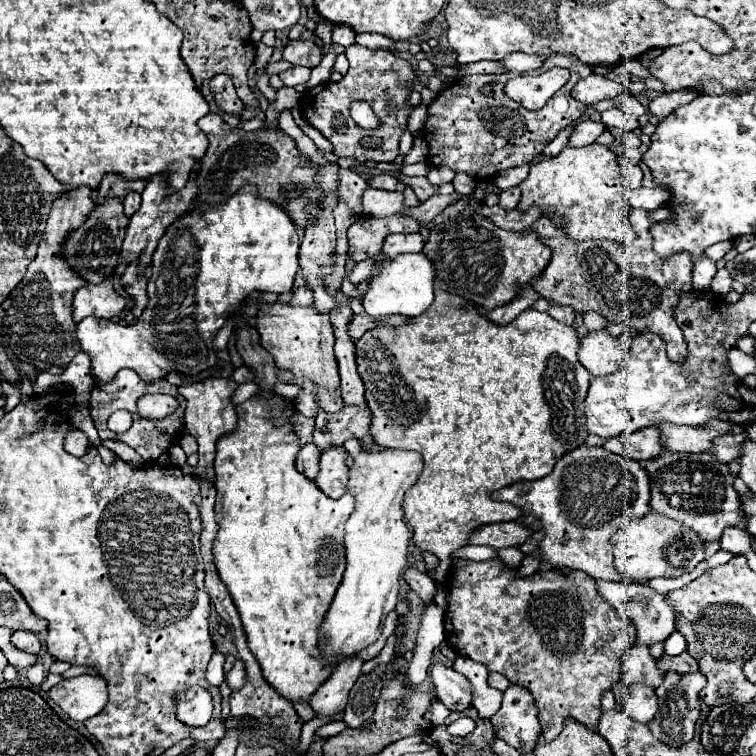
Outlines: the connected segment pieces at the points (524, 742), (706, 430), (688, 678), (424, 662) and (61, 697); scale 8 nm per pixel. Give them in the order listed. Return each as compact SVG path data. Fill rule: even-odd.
M511 685L503 693L503 705L491 717L491 725L497 737L523 755L533 753L539 743L541 727L537 721L537 707L525 687Z
M713 419L703 427L687 427L687 425L671 425L663 423L659 425L663 435L665 449L673 453L703 453L711 449L711 443L715 437L725 435L731 431L731 423Z
M699 671L689 673L689 675L679 675L679 673L667 673L665 675L663 685L655 691L659 697L659 711L657 711L655 719L649 723L651 733L661 743L667 743L671 747L683 747L685 743L689 743L695 737L695 723L699 721L699 715L701 715L699 691L705 685L707 685L707 681Z
M425 603L415 641L415 655L407 669L407 681L411 685L419 685L421 681L425 681L427 669L431 667L433 661L433 651L441 645L443 637L445 637L443 609L437 603Z
M81 675L73 679L63 679L55 687L51 687L47 695L73 721L87 721L105 707L107 683L99 675Z

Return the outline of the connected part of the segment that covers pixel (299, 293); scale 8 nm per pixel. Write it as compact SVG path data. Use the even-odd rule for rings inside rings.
M299 287L293 291L293 299L289 301L289 305L313 305L313 291L309 287Z

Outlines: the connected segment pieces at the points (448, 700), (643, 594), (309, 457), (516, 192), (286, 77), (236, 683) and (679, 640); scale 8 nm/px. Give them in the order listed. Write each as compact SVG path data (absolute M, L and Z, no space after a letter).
M435 663L431 667L431 679L435 683L437 699L449 711L465 711L473 705L471 699L471 683L451 667Z
M597 581L599 593L605 597L607 603L611 603L617 613L623 619L629 619L637 627L637 643L643 643L645 647L651 647L655 643L663 643L673 631L675 631L675 617L677 611L665 601L663 595L655 593L649 585L641 583L607 583L607 581Z
M313 443L301 447L297 459L295 459L295 467L307 477L307 479L315 479L319 473L319 451Z
M511 187L511 189L507 189L507 191L503 191L499 195L499 207L503 207L503 209L515 209L519 199L521 199L521 189L519 187Z
M291 67L283 73L279 73L285 87L295 87L299 83L305 83L305 81L309 81L309 75L311 75L311 69L307 69L307 67Z
M237 659L235 665L233 665L233 669L225 675L225 683L227 683L233 691L241 689L241 685L245 683L245 667L243 667L243 661L241 661L241 659Z
M677 631L671 635L671 639L667 639L667 641L665 641L665 653L667 653L667 655L671 655L671 657L681 655L681 653L685 651L685 647L687 647L685 637L683 637L681 633L677 633Z

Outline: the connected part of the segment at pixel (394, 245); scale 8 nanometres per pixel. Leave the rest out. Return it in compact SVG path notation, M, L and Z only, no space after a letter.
M395 233L385 239L383 253L389 259L393 259L403 253L421 253L423 245L425 245L425 241L423 241L421 233Z

